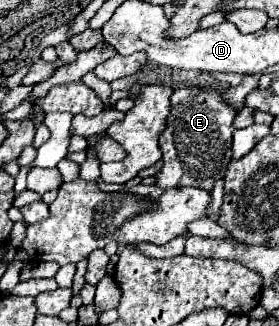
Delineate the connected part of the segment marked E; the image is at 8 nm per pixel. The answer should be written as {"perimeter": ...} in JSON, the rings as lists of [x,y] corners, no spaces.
{"perimeter":[[[211,85],[195,87],[185,101],[171,107],[167,129],[159,137],[163,167],[155,173],[155,185],[159,185],[161,189],[197,187],[213,191],[215,181],[225,177],[227,165],[233,159],[231,135],[235,131],[235,115],[237,107],[229,105],[223,99],[223,91],[213,89]]]}

